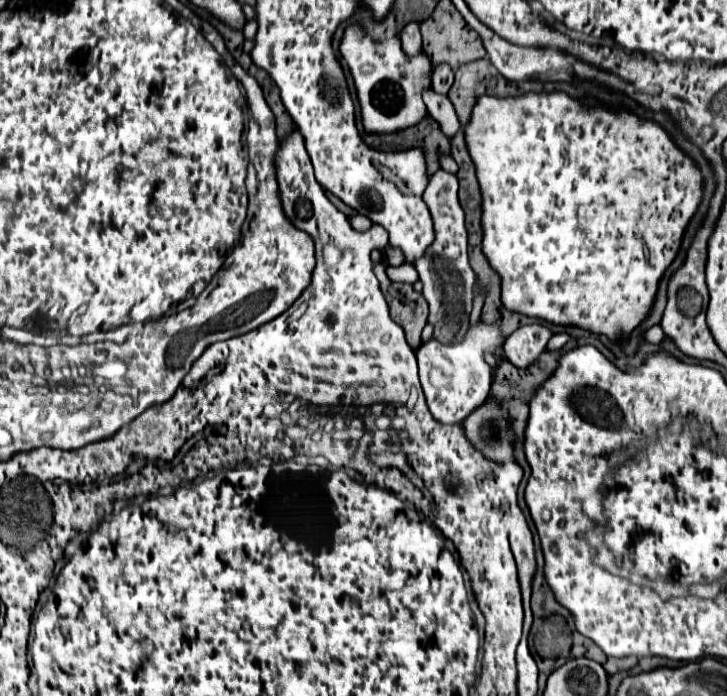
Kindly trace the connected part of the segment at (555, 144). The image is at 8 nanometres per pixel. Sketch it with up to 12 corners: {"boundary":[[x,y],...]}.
{"boundary":[[565,93],[465,127],[503,305],[611,339],[702,201],[657,123]]}

